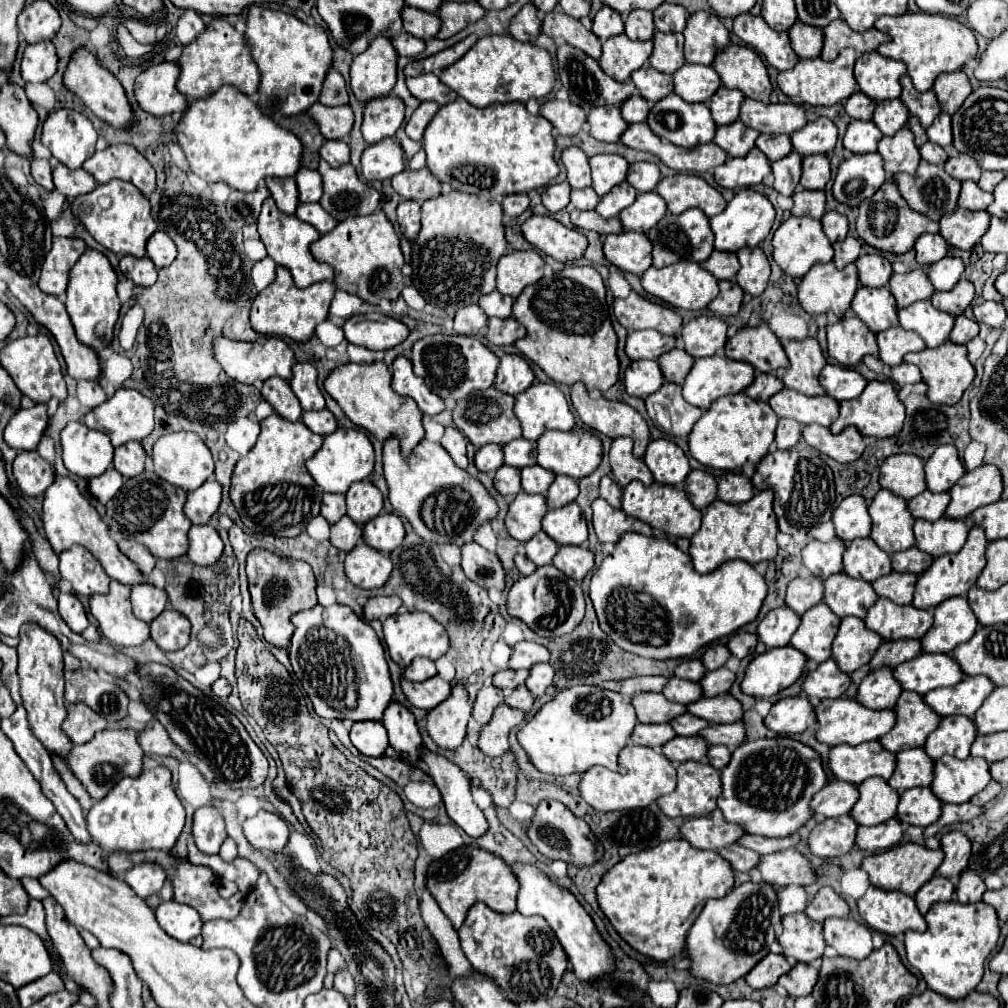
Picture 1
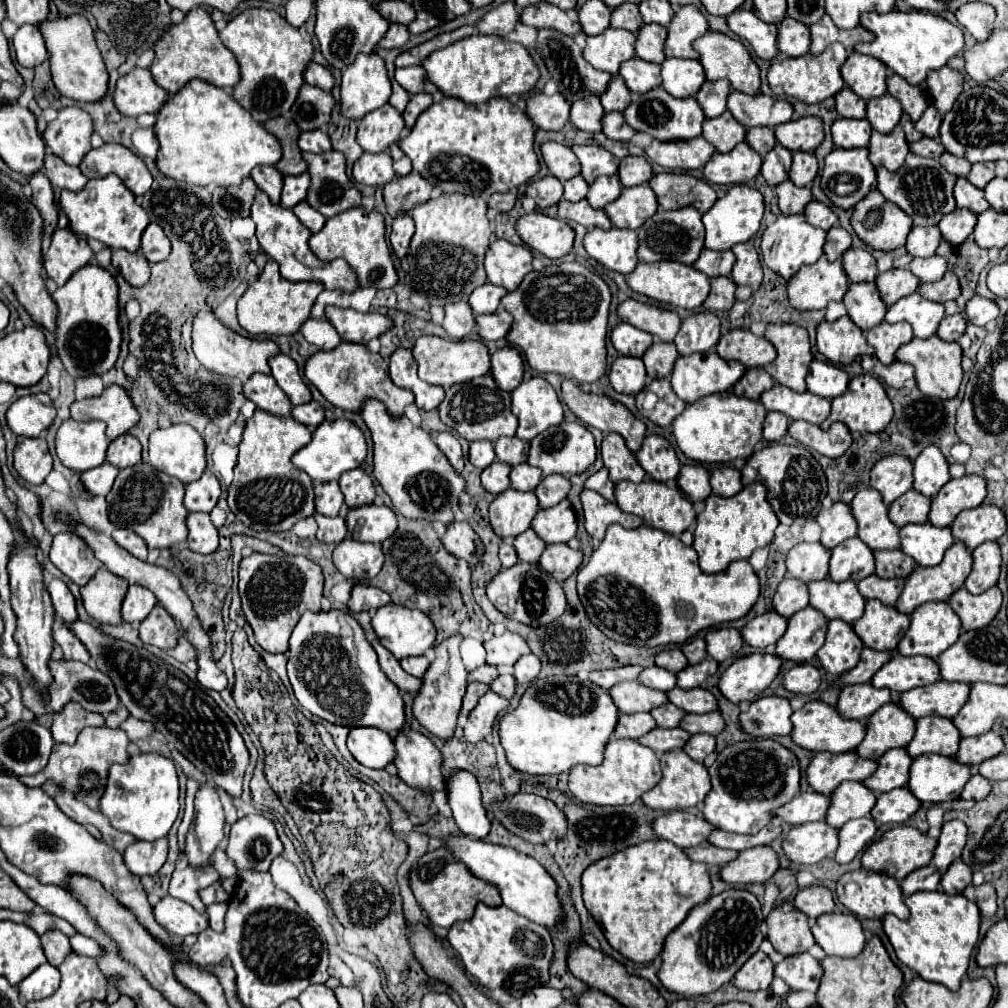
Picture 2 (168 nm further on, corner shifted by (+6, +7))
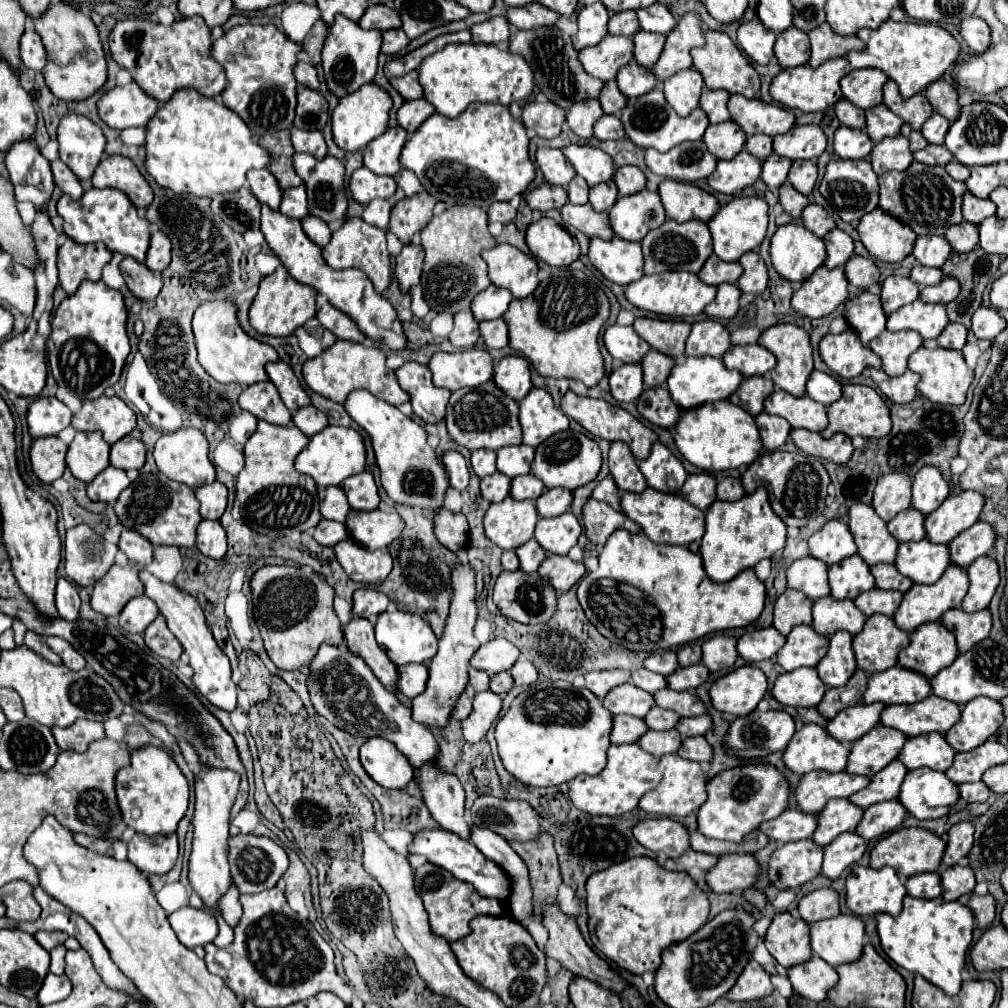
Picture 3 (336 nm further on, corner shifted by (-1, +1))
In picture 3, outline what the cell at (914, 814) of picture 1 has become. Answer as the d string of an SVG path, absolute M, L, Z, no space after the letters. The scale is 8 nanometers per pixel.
M896 800L880 802L880 804L864 810L864 816L858 822L854 832L858 836L862 836L864 840L874 840L882 834L896 830L904 818L906 818L906 814L904 814L904 808L900 806L900 802L896 802Z

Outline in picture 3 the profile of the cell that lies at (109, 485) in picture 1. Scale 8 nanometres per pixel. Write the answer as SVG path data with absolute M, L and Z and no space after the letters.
M108 466L88 484L88 498L94 502L106 502L106 504L114 502L128 484L130 480L124 470Z

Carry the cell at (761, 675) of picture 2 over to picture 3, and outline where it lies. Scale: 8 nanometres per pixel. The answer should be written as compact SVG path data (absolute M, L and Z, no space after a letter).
M742 666L726 676L720 676L710 686L712 706L734 716L750 714L768 690L766 676L756 666Z

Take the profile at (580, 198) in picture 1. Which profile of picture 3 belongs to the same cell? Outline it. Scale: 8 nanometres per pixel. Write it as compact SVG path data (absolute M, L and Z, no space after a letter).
M574 176L568 184L568 202L572 204L586 204L588 202L588 184L584 178Z

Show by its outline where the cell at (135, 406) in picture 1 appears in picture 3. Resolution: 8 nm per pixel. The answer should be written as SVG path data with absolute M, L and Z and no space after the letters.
M100 396L82 404L72 418L72 426L80 432L98 430L108 444L114 444L136 428L136 414L118 396Z

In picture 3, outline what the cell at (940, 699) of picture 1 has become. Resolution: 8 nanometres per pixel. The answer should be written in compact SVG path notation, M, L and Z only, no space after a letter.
M934 694L910 706L886 706L880 714L882 726L896 728L908 738L926 732L944 734L956 724L956 720L960 720L960 708Z

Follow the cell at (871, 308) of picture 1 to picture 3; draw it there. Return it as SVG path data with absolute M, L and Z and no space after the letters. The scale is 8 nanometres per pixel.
M862 292L860 296L846 302L844 318L850 328L860 336L862 344L868 346L876 336L886 330L886 314L880 304L880 296Z

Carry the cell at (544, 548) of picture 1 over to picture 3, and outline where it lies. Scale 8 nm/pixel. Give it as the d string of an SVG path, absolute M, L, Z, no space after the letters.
M534 538L528 540L526 544L518 546L516 554L518 554L518 560L520 560L520 568L528 574L536 572L538 566L542 564L542 560L546 558L546 552L542 550L542 546L538 546L538 542Z

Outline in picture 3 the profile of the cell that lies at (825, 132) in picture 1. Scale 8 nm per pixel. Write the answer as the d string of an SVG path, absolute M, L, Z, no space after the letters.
M808 124L808 126L794 126L786 134L774 136L774 152L790 158L790 160L816 160L826 150L826 136L820 126Z

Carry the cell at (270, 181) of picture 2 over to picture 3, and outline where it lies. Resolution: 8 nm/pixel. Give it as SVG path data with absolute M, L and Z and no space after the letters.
M268 168L248 172L248 184L260 204L268 204L272 210L278 210L282 190L280 190L280 186L276 186L276 178L272 178L272 174L268 174Z

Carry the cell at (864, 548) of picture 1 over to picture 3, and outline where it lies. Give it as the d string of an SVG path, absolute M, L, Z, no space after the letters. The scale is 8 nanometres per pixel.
M854 554L828 568L828 584L832 598L856 600L856 596L874 588L874 578L870 574L870 566L858 554Z

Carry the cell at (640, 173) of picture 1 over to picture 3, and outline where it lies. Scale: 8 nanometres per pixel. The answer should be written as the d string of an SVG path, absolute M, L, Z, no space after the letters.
M620 166L614 172L612 180L616 182L620 196L628 196L628 194L634 194L634 192L640 192L646 186L646 176L636 166Z

